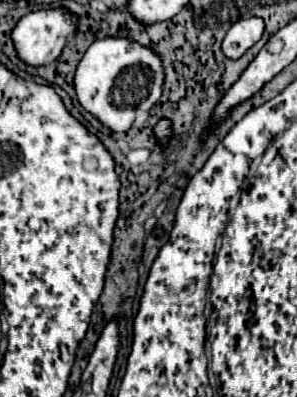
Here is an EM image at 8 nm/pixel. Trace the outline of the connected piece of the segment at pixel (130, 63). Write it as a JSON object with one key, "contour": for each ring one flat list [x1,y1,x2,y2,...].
{"contour":[[99,38,81,58,75,72,75,92,81,106,97,116,113,132,125,132,131,128,137,112,149,110,159,102,163,92,165,70,161,58,151,48,125,38]]}

